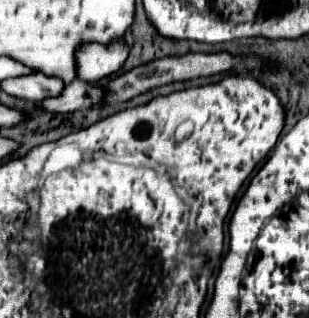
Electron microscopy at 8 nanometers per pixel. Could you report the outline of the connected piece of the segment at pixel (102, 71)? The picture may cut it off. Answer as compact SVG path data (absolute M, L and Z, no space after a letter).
M124 39L110 41L108 45L84 43L76 51L76 77L82 81L100 81L118 73L128 59L130 47Z

